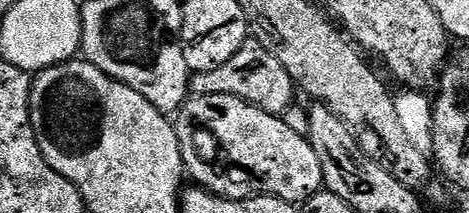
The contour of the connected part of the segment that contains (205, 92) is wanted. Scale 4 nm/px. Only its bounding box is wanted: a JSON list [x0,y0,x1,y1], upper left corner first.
[191,38,295,117]

